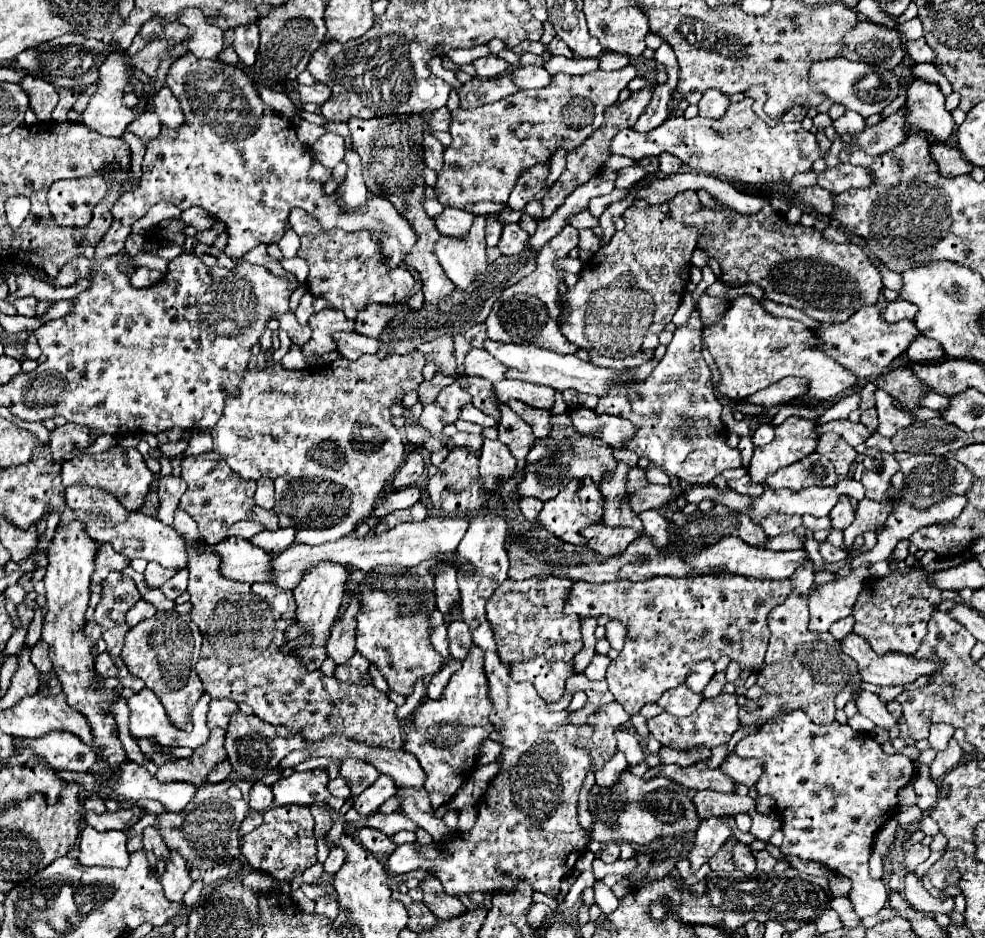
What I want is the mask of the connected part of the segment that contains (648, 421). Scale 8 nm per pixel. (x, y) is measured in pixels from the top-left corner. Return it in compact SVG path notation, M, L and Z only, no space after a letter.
M694 311L686 325L676 327L674 339L650 379L632 387L612 389L606 397L600 397L594 409L598 415L610 413L632 421L636 435L624 447L690 485L712 483L716 475L730 467L740 467L742 461L740 451L726 443L728 429L720 419L722 405L712 391L712 373L701 353L700 329L702 321Z

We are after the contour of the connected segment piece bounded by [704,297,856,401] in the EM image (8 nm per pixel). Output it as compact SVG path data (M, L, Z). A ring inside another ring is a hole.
M752 297L734 299L722 321L704 329L704 339L722 373L720 395L732 399L752 395L788 375L808 379L808 395L818 397L820 401L828 401L856 385L856 377L850 371L838 367L836 361L830 361L824 353L812 349L814 339L806 325L794 319L772 317Z

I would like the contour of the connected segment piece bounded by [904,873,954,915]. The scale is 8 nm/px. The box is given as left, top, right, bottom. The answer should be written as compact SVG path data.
M906 873L904 875L904 899L914 907L916 911L924 915L938 915L938 913L950 913L954 909L954 901L948 899L936 899L932 897L922 881L916 877L916 873Z

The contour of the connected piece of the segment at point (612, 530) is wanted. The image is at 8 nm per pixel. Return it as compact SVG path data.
M598 521L582 529L582 535L588 539L586 545L604 559L610 555L622 553L628 547L628 543L632 543L638 537L638 533L630 527L624 527L624 525L610 527L604 521Z

